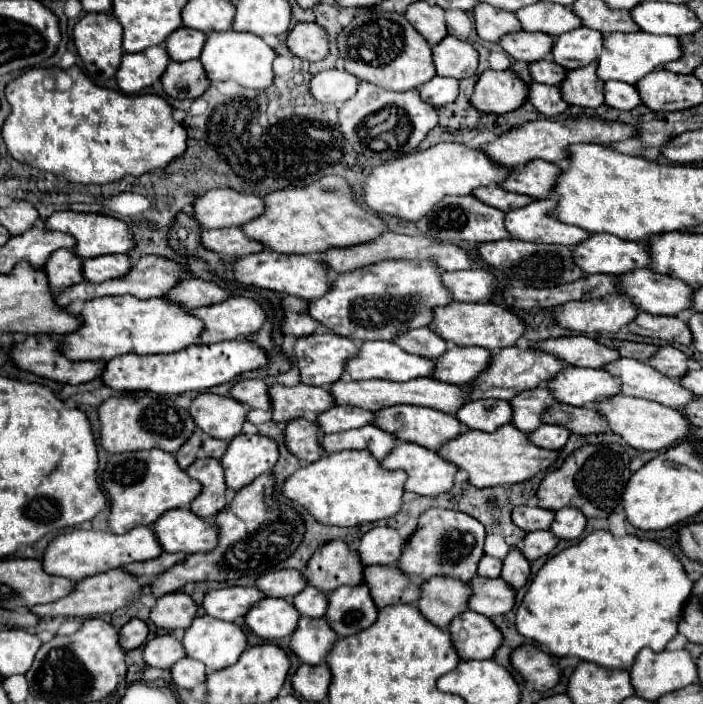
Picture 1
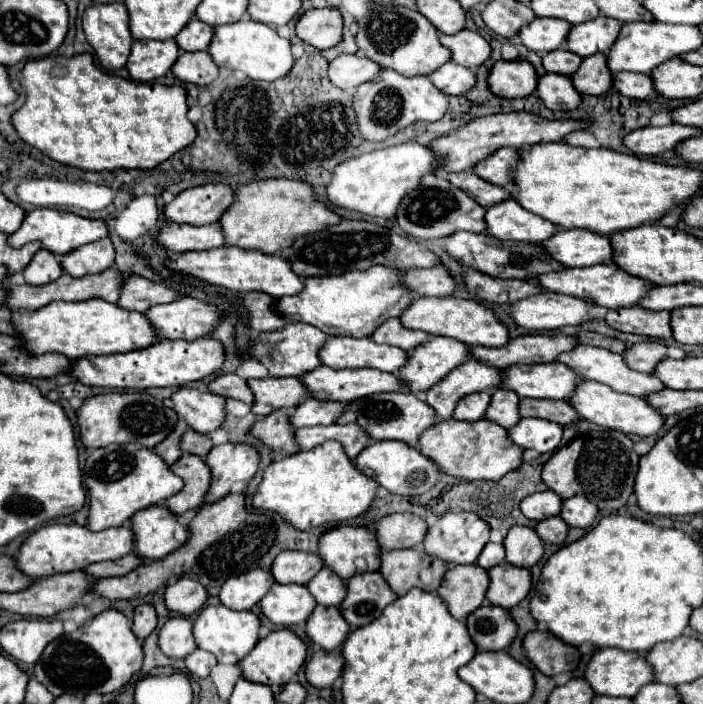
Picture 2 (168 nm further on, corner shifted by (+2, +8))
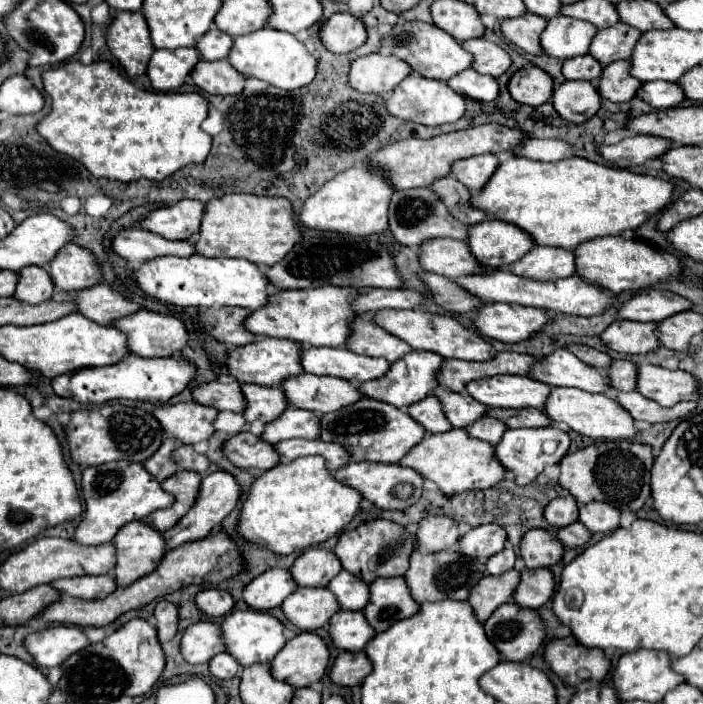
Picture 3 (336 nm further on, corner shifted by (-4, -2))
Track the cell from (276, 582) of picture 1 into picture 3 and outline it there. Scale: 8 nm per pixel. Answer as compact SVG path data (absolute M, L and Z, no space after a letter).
M325 548L305 550L293 564L291 574L299 586L327 586L343 570L335 552Z

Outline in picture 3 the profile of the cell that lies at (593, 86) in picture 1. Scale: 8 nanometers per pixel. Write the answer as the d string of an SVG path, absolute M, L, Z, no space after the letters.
M621 60L621 62L613 62L609 66L603 68L603 74L599 78L599 94L611 102L627 102L631 100L637 90L641 88L641 80L631 76L631 62L629 60Z

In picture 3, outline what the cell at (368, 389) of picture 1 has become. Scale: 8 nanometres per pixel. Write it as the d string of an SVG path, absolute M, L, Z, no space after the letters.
M313 374L285 378L285 382L281 382L281 390L287 404L317 414L341 410L341 406L349 406L349 402L357 402L357 398L363 398L361 392L347 380L321 378Z

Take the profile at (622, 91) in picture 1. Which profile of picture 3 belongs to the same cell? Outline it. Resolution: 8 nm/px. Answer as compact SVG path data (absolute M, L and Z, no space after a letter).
M649 82L643 84L637 92L639 98L643 98L653 108L673 108L679 102L685 100L685 92L677 82Z

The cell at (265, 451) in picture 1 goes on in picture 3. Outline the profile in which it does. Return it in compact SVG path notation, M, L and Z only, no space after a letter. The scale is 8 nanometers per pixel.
M221 470L209 472L209 474L203 478L203 482L201 482L197 500L195 500L195 504L191 506L191 510L189 510L171 530L167 530L167 532L163 534L165 544L167 544L167 550L173 550L173 548L179 548L181 544L197 542L197 540L205 538L205 536L207 536L215 526L219 526L221 520L235 508L235 504L237 504L237 500L239 500L239 494L241 494L239 484L237 484L237 480L235 480L231 474L221 472Z

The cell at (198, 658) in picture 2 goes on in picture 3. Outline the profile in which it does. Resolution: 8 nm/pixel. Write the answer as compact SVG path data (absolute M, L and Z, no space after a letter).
M217 654L211 662L209 662L209 666L211 666L211 674L215 676L215 678L219 678L219 680L227 680L227 678L233 678L233 676L237 676L239 674L239 670L241 670L241 666L237 664L237 660L231 656L231 654Z

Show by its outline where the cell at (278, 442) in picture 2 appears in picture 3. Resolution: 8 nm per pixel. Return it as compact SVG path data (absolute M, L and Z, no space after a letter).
M241 432L225 440L223 456L243 470L269 470L279 464L279 454L273 450L273 446L251 432Z

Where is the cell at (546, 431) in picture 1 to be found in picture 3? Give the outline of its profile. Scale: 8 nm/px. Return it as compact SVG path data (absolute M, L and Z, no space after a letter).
M545 426L545 428L517 428L517 430L505 430L501 442L495 446L495 458L499 464L513 476L517 486L531 484L547 464L557 464L569 450L569 434Z

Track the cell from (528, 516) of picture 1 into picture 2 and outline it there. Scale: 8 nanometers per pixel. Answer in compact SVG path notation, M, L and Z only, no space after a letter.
M545 490L545 492L537 492L533 496L527 496L523 498L521 502L521 512L529 518L529 520L545 520L545 518L551 518L551 516L557 516L559 514L559 508L561 508L561 498L551 492L551 490Z

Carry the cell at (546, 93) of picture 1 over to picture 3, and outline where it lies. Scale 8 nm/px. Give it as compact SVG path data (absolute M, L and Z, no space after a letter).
M567 80L555 88L553 106L561 118L579 124L595 116L601 108L601 96L587 80Z

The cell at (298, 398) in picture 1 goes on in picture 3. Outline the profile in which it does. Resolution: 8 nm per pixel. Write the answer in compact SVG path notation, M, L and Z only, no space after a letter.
M241 384L241 392L245 396L243 416L245 416L247 422L253 422L253 420L261 420L265 424L273 422L287 408L287 402L281 394L281 388Z

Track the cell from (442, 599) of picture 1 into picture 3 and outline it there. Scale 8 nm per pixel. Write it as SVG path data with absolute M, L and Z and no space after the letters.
M509 570L501 576L485 576L469 596L469 604L475 610L475 616L479 622L485 622L501 604L509 602L513 596L513 590L519 586L521 572Z

